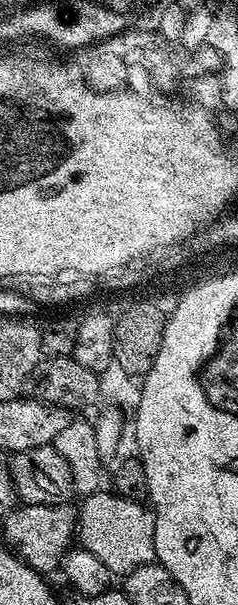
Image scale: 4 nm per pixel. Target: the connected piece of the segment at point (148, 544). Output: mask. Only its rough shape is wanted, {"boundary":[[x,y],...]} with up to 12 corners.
{"boundary":[[99,489],[81,501],[79,548],[112,575],[151,564],[156,515]]}

